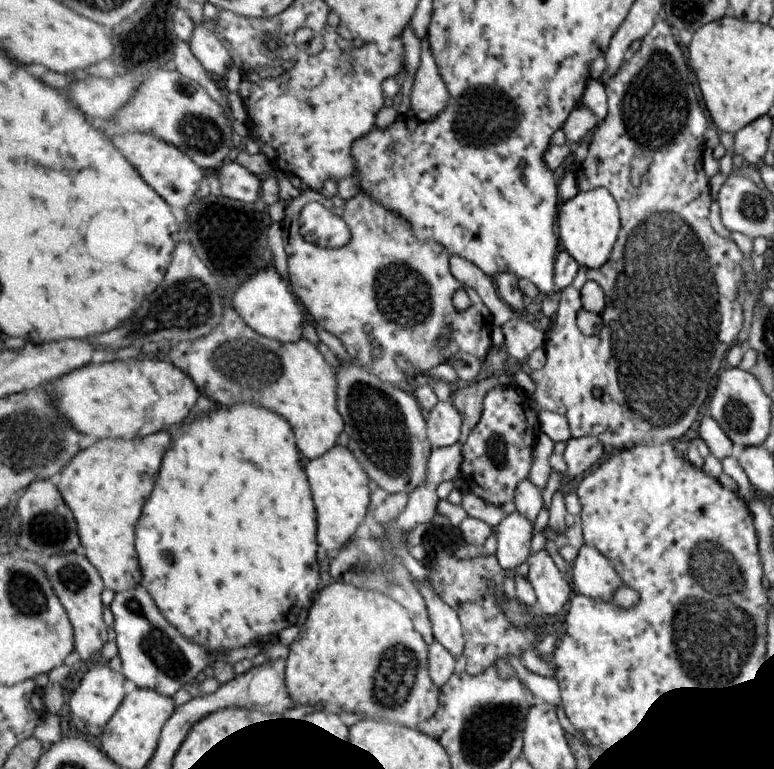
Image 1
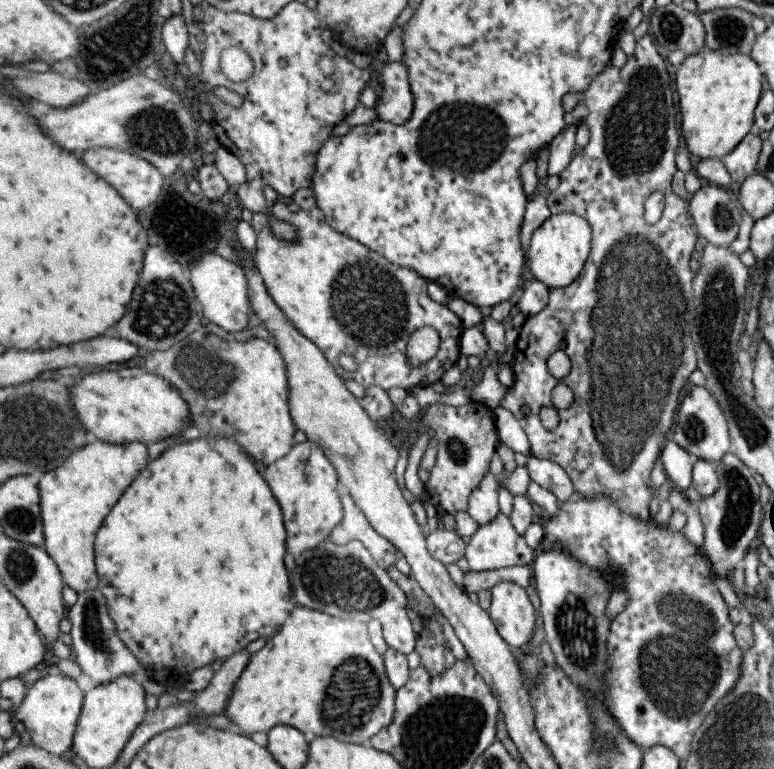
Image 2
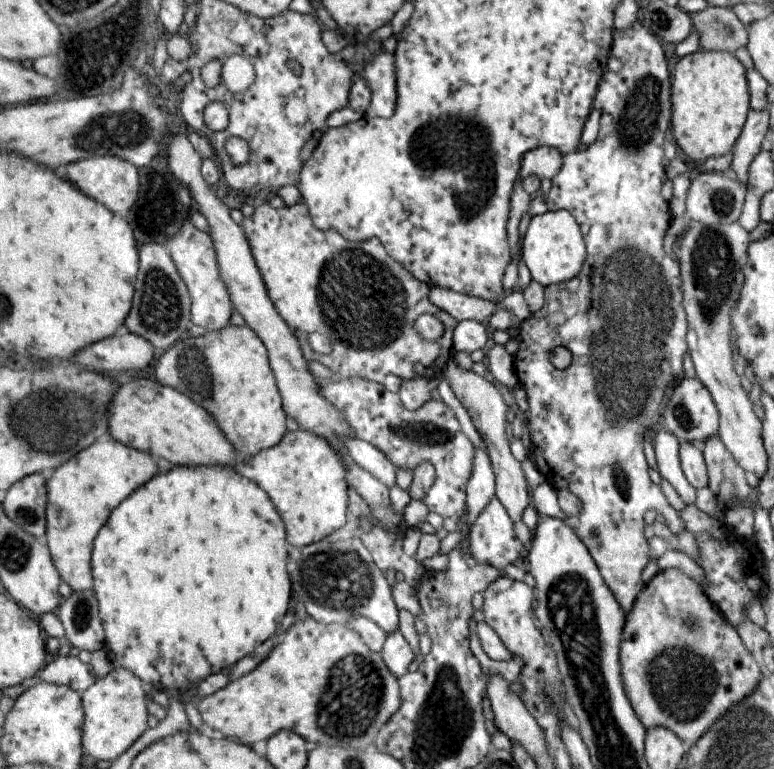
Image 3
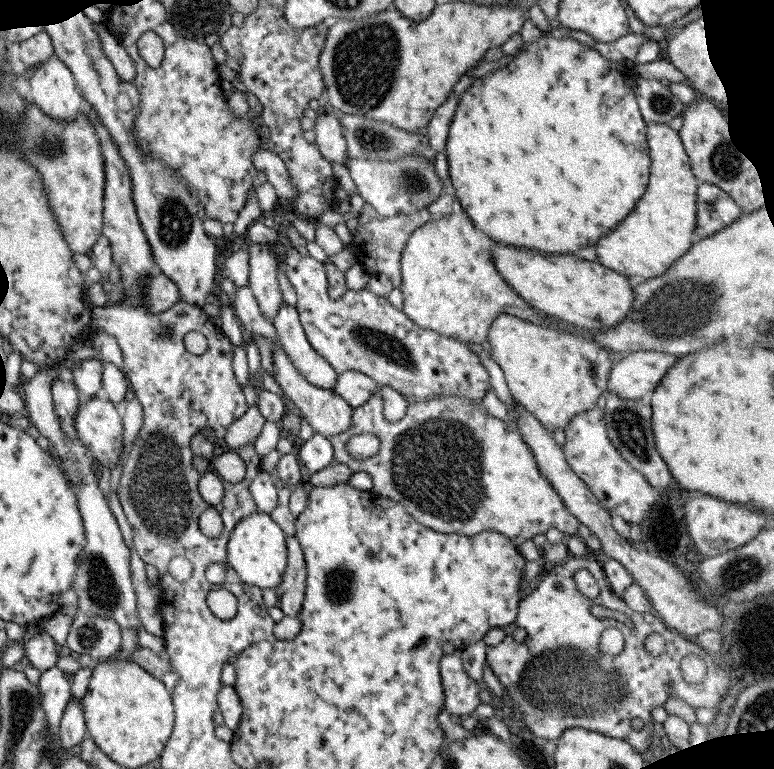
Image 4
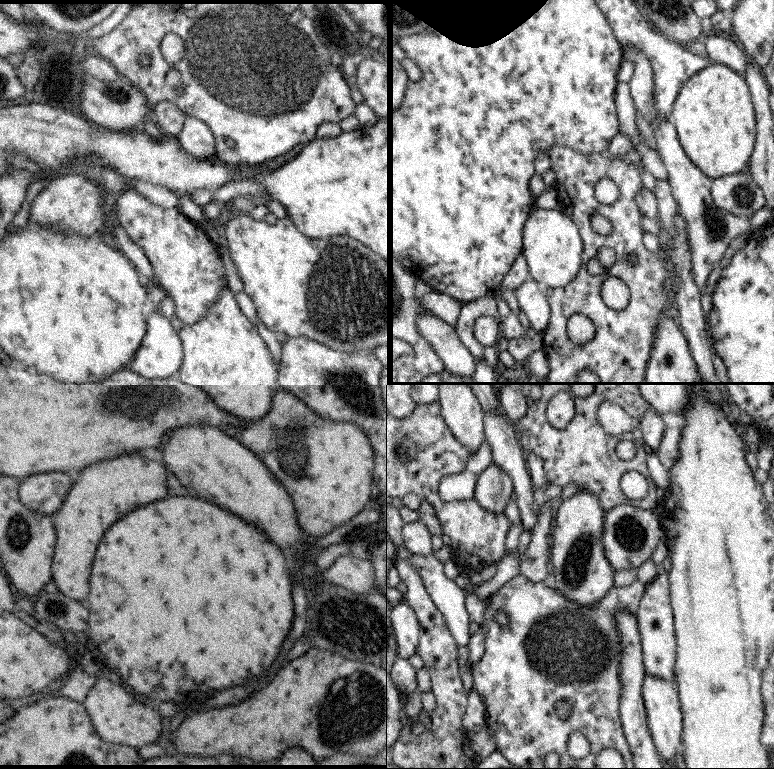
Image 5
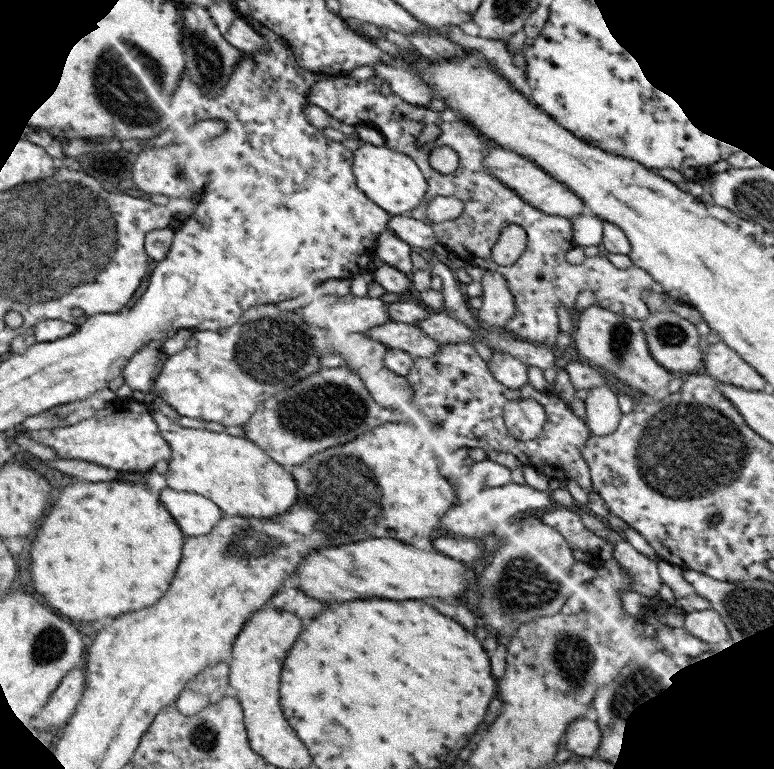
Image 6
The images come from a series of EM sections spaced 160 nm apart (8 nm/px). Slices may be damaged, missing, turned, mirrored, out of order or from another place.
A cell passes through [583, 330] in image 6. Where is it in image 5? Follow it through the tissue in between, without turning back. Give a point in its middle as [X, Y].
[582, 571]

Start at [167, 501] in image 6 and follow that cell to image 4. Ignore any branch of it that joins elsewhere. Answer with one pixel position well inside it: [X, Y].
[634, 374]

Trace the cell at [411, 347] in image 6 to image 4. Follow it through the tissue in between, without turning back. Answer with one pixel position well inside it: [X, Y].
[287, 329]

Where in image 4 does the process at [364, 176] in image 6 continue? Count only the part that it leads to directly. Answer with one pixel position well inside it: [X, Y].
[255, 550]

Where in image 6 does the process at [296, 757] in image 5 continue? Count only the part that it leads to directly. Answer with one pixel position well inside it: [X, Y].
[584, 736]

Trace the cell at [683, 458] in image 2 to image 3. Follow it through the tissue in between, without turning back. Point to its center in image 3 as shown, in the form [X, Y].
[666, 446]

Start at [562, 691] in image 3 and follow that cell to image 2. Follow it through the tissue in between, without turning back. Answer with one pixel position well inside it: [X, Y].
[512, 610]

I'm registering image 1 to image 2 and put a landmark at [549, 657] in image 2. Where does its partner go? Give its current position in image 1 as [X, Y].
[589, 635]

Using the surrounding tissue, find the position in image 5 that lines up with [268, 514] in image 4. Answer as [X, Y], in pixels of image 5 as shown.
[543, 285]

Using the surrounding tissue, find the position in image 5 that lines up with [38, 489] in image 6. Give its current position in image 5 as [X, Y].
[68, 233]

